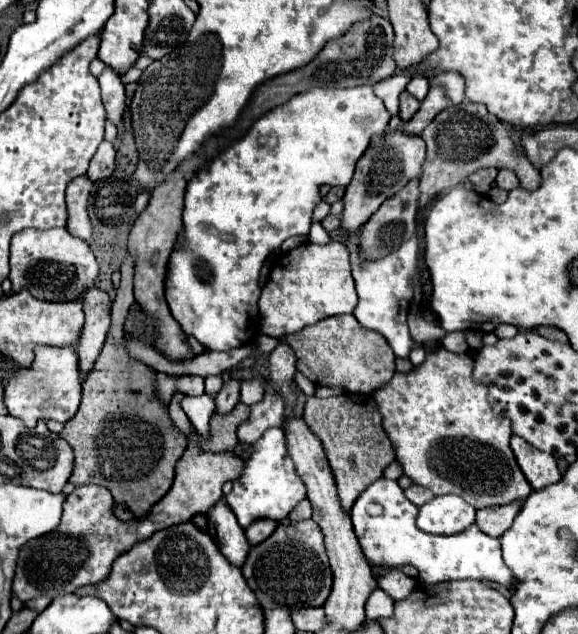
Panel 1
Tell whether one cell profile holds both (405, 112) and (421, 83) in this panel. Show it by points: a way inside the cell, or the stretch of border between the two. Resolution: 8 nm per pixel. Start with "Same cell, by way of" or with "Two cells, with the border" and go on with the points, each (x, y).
Two cells, with the border (406, 89), (407, 93), (412, 94), (414, 98), (417, 98), (419, 101), (421, 101)

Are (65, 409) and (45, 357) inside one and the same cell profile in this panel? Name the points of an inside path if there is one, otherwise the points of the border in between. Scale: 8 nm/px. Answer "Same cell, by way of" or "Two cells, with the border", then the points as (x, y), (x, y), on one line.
Same cell, by way of (59, 402)

